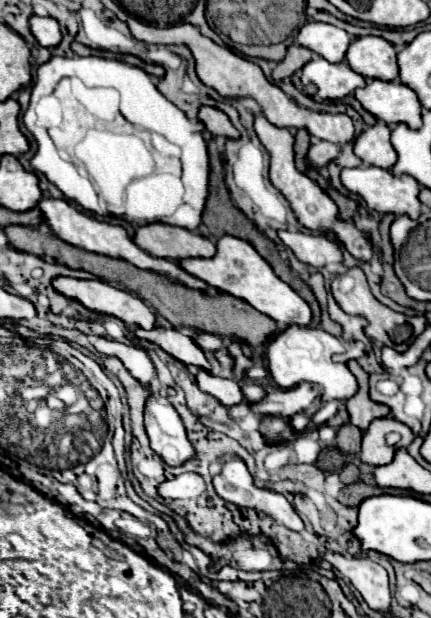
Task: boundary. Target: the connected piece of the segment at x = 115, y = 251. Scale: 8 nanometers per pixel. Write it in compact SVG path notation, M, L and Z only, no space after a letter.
M44 198L40 204L40 210L44 214L44 220L46 224L52 228L52 232L72 244L72 246L78 246L82 250L88 250L88 252L96 252L96 254L104 254L104 256L112 256L112 258L122 258L122 260L128 260L130 264L142 268L142 270L150 270L150 272L158 272L158 274L166 274L170 276L174 282L186 286L186 288L192 288L192 290L200 290L200 292L206 292L208 290L208 284L202 282L200 278L188 274L184 268L180 268L180 264L172 262L172 260L164 260L164 258L156 258L156 256L150 256L146 250L138 248L126 234L126 230L122 226L114 226L114 224L108 224L108 222L100 222L84 212L80 212L78 208L74 208L70 202L66 200L54 200L54 198Z

